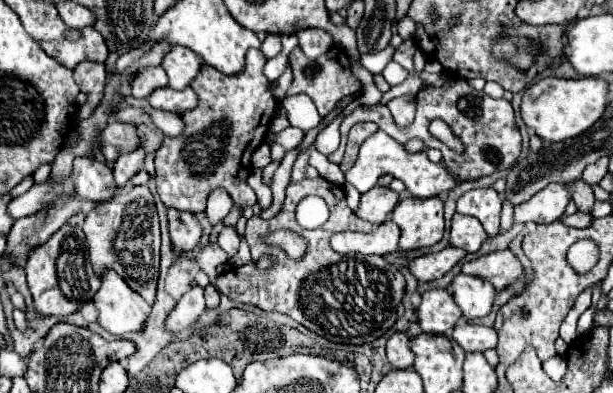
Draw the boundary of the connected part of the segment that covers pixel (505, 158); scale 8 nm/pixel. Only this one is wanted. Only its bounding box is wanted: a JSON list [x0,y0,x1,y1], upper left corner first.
[329,78,521,180]

